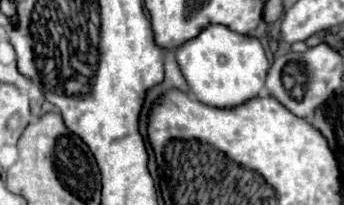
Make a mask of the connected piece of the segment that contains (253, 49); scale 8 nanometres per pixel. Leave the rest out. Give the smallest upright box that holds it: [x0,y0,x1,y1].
[176,25,270,107]

